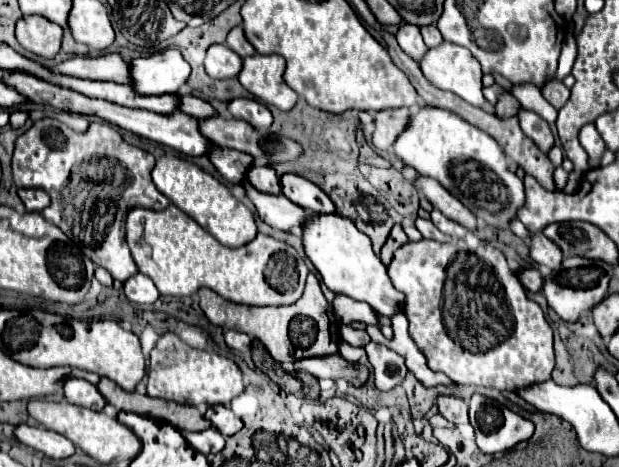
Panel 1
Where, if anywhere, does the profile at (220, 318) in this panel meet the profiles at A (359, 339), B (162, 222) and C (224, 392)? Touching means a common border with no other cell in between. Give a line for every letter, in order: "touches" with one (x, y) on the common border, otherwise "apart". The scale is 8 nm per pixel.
A: touches (339, 333)
B: touches (211, 289)
C: apart

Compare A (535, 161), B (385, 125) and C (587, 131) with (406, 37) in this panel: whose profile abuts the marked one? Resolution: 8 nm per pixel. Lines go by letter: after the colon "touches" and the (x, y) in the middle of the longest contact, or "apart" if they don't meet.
A: touches (404, 51)
B: apart
C: apart

